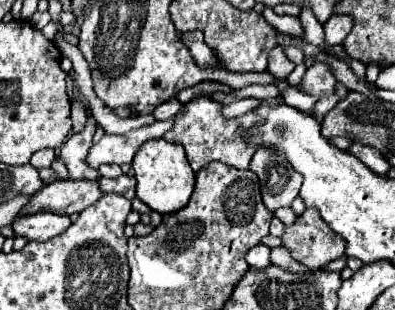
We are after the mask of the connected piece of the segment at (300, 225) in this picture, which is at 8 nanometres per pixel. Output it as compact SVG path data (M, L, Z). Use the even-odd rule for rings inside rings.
M308 209L296 219L294 225L286 227L282 245L290 249L292 257L312 271L344 255L346 241L338 237L320 215L308 215Z

